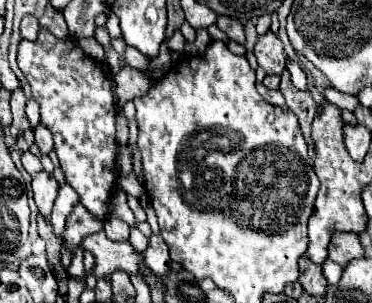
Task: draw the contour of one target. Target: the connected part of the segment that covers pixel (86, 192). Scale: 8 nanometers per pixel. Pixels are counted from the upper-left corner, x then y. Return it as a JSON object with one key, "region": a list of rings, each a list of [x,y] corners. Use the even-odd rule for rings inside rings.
{"region":[[[42,28],[36,42],[22,40],[18,46],[18,68],[26,76],[32,98],[40,104],[40,116],[42,124],[52,132],[54,138],[54,150],[60,160],[60,168],[66,176],[66,182],[78,192],[80,202],[98,218],[104,216],[106,204],[110,198],[110,192],[114,188],[114,182],[118,178],[116,172],[116,98],[112,98],[112,80],[104,72],[104,68],[94,62],[90,56],[84,54],[76,38],[66,36],[62,40],[54,38],[48,28]]]}

